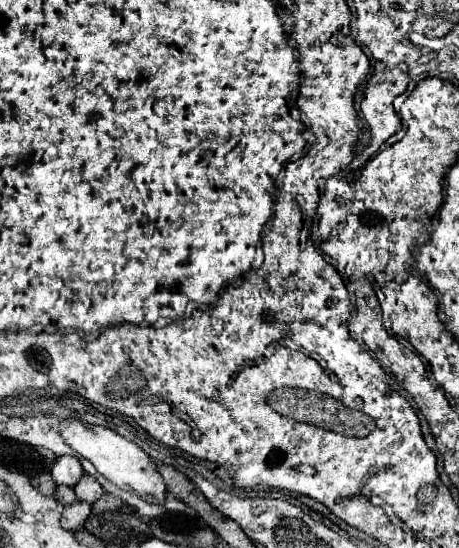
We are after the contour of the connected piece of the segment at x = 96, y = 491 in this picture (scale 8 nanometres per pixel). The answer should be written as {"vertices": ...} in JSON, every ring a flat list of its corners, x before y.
{"vertices":[[84,473,84,475,80,477,80,481,76,483,74,491,76,491,76,495,78,495,80,501,90,501,90,503,94,503,96,499,100,499,100,497,104,495,102,485,100,485,94,477,90,477,90,475,86,475,86,473]]}

